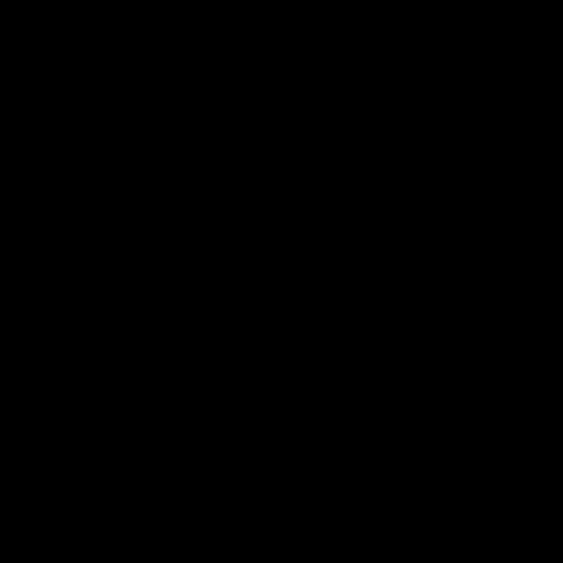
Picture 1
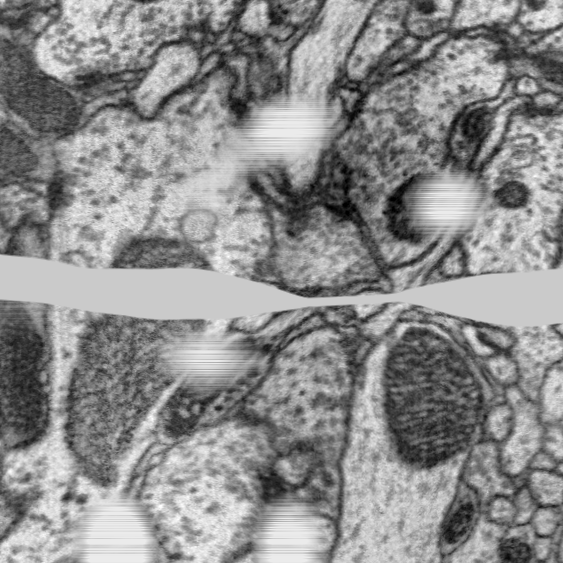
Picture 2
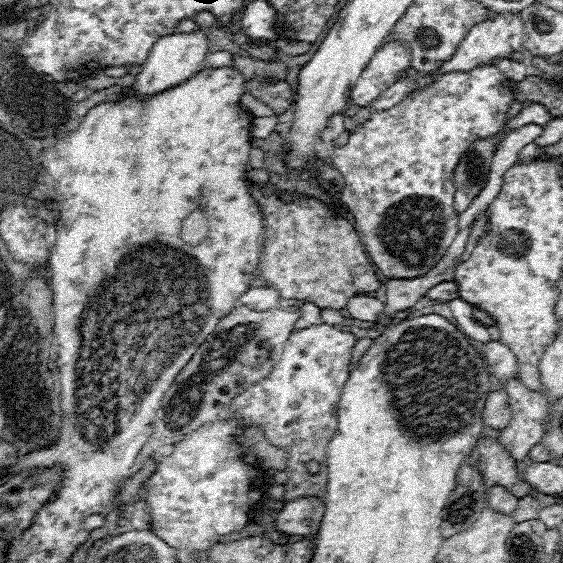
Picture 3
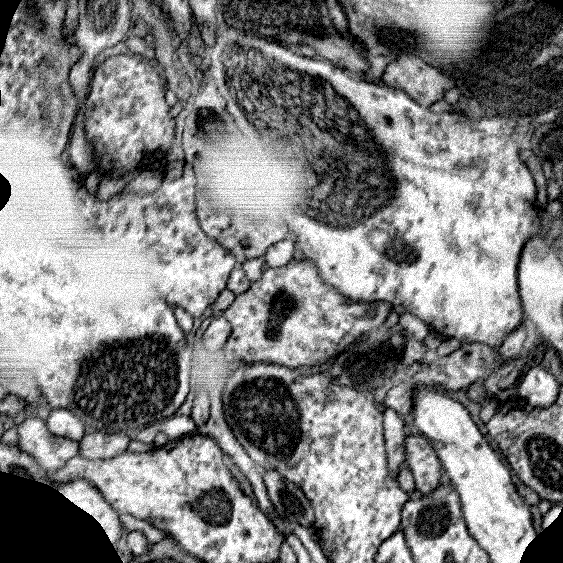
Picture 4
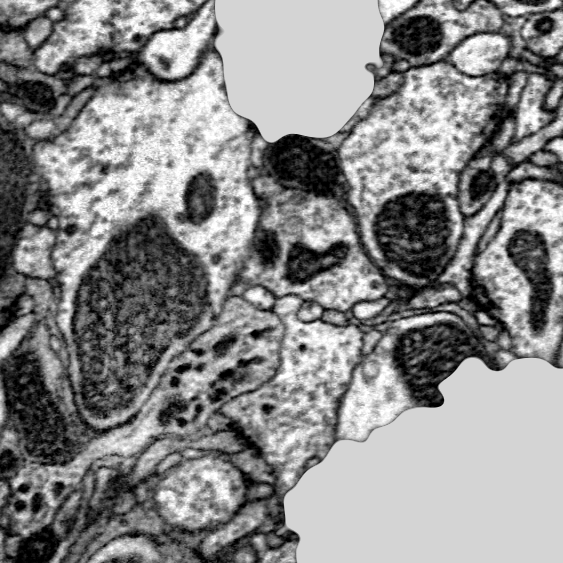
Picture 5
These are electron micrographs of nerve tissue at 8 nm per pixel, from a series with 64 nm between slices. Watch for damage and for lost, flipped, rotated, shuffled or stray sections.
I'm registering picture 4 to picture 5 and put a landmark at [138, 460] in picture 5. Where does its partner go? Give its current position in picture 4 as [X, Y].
[183, 71]

